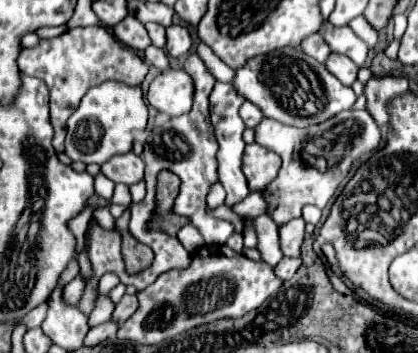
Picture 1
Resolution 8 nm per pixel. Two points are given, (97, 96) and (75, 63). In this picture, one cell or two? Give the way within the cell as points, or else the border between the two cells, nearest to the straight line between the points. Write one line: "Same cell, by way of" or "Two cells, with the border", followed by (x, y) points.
Two cells, with the border (65, 153), (64, 141), (66, 140), (69, 118), (79, 107), (83, 96), (93, 86), (98, 86), (108, 81), (122, 82), (129, 86), (141, 85)

